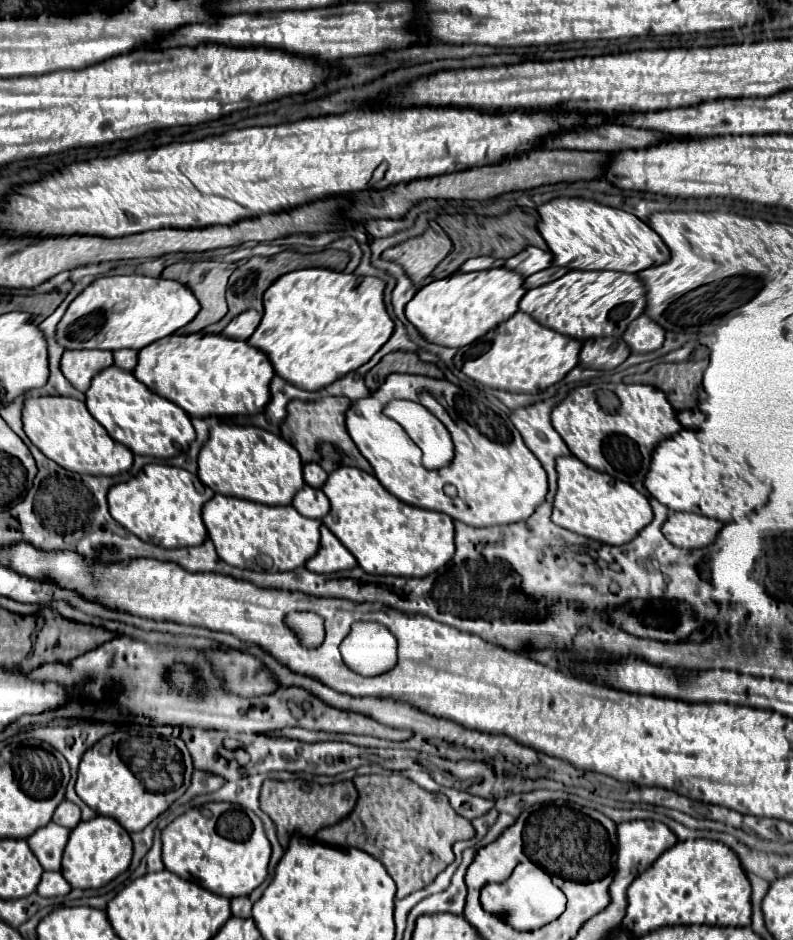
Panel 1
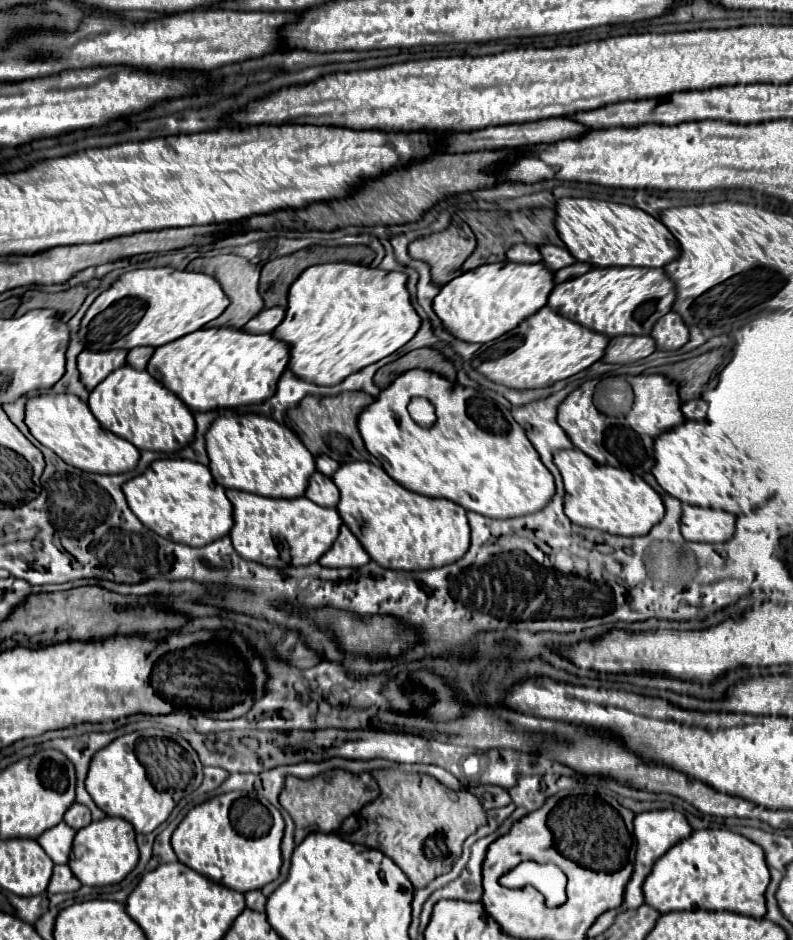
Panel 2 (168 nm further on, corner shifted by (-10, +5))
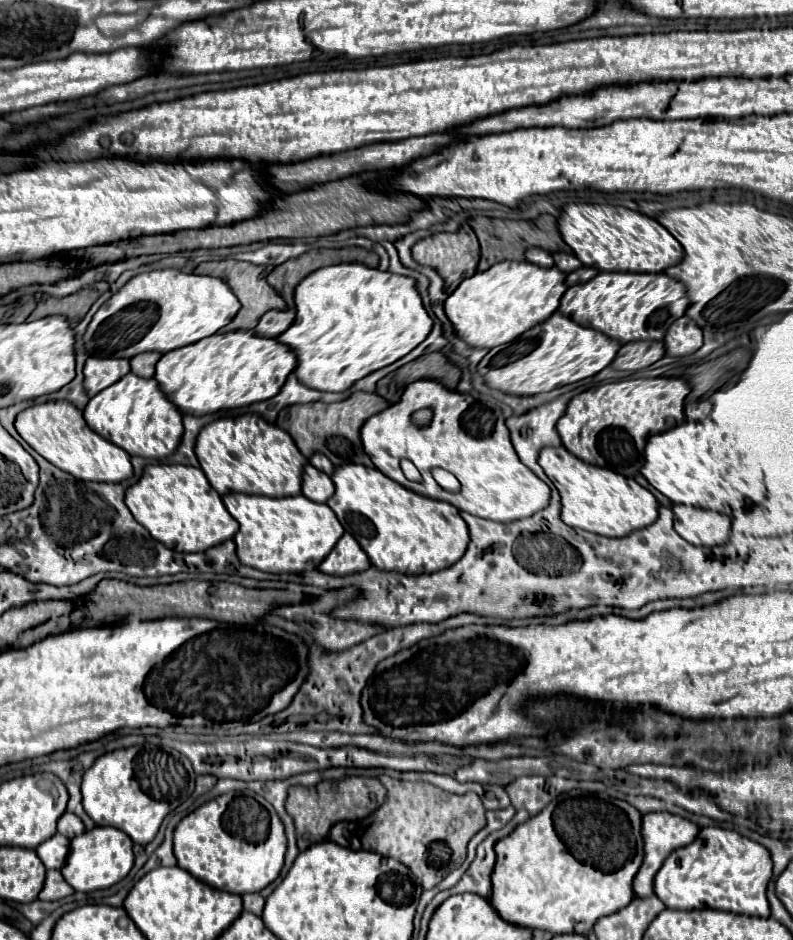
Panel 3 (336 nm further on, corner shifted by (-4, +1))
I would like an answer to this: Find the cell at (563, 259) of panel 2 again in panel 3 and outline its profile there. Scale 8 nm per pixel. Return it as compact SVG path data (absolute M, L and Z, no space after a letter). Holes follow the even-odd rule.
M555 252L553 254L553 260L555 260L555 266L561 272L565 272L565 274L569 274L569 272L573 272L573 270L577 270L577 268L583 266L573 254L565 254L565 252Z

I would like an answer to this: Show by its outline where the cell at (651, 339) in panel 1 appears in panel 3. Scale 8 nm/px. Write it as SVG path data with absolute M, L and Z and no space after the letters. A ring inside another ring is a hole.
M687 316L677 318L663 338L667 356L689 356L703 344L701 328Z

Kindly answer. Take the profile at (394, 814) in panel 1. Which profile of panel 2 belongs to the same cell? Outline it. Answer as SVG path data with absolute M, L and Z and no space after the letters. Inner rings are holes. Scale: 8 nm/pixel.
M397 768L373 770L371 774L381 784L381 796L361 808L357 816L359 830L343 838L381 850L405 870L415 888L425 888L425 884L453 868L461 856L463 842L487 822L485 810L471 792L449 790L427 774L401 772Z

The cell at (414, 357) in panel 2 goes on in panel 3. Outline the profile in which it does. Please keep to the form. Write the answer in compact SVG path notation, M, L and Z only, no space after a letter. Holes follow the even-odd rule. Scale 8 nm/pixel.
M441 352L423 354L417 360L399 368L399 392L405 388L409 380L419 380L419 378L431 378L441 382L445 388L455 390L455 386L459 384L459 376L461 370L455 364L451 364Z

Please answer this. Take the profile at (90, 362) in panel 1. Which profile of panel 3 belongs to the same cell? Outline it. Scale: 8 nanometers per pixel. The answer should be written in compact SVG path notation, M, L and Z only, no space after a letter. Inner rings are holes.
M87 358L83 366L83 386L89 396L95 396L103 388L111 386L115 380L129 372L129 360L117 358Z

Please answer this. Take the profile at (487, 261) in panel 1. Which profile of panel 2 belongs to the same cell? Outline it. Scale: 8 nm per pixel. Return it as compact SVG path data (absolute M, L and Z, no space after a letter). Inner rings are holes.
M517 244L507 252L507 260L511 260L511 262L541 262L541 252L539 252L539 246Z

